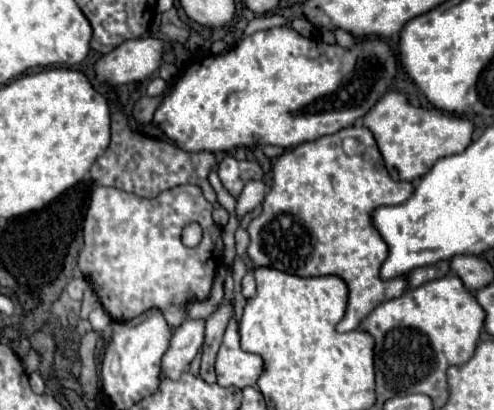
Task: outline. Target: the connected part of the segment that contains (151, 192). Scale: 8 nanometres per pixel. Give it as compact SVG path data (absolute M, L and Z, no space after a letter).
M115 121L115 123L111 123L111 143L109 143L107 151L93 163L91 179L93 179L93 185L117 187L117 189L135 193L145 199L155 199L165 189L193 183L203 189L205 197L211 203L215 203L217 195L207 181L207 175L215 163L217 163L217 159L213 153L207 153L207 151L187 153L169 141L151 139L151 137L131 131L127 121Z

